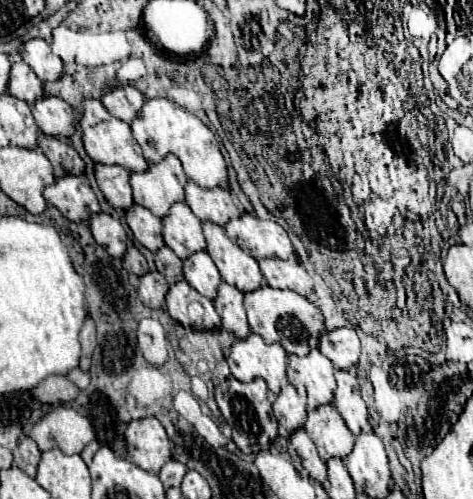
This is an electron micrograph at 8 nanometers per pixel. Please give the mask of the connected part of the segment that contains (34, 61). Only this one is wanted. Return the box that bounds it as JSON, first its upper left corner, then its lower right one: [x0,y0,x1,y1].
[19,38,63,80]

